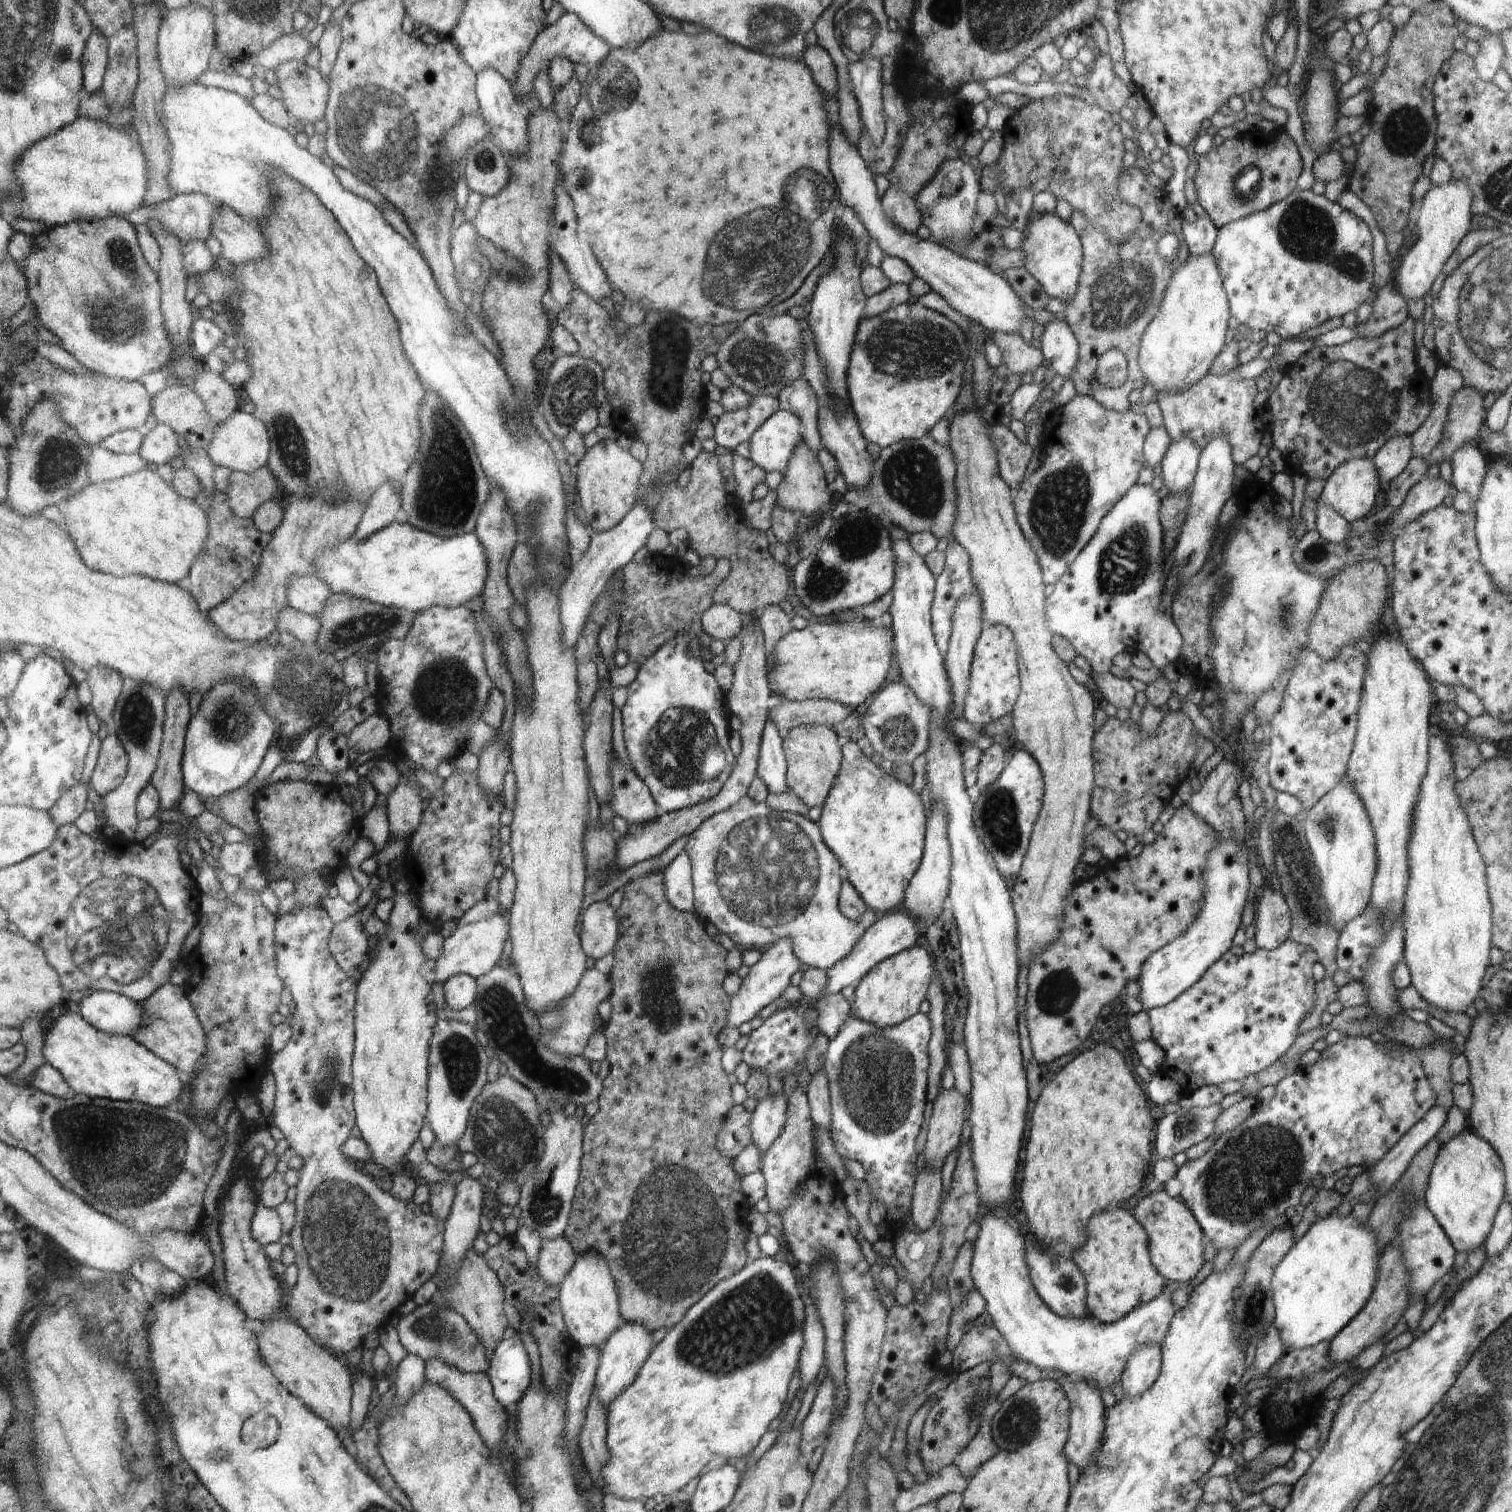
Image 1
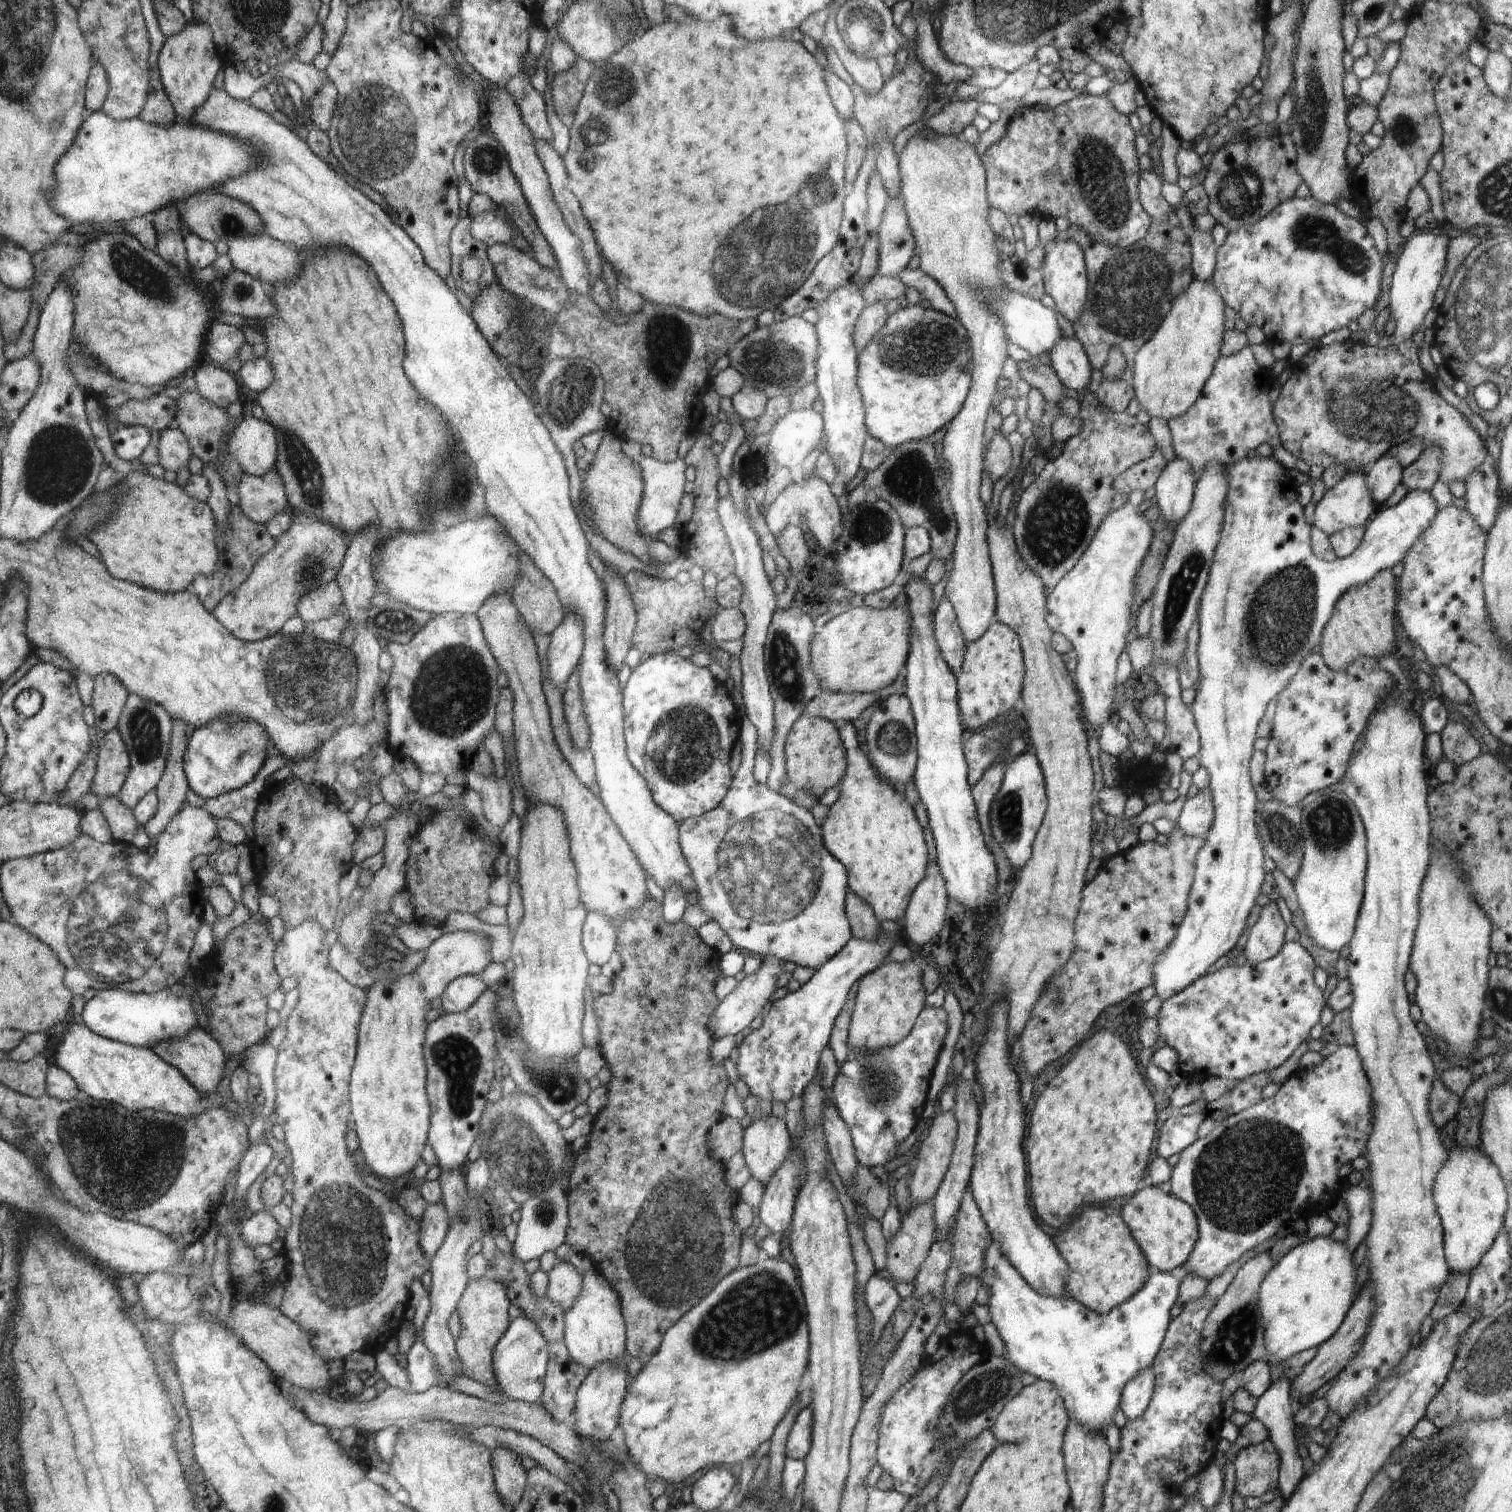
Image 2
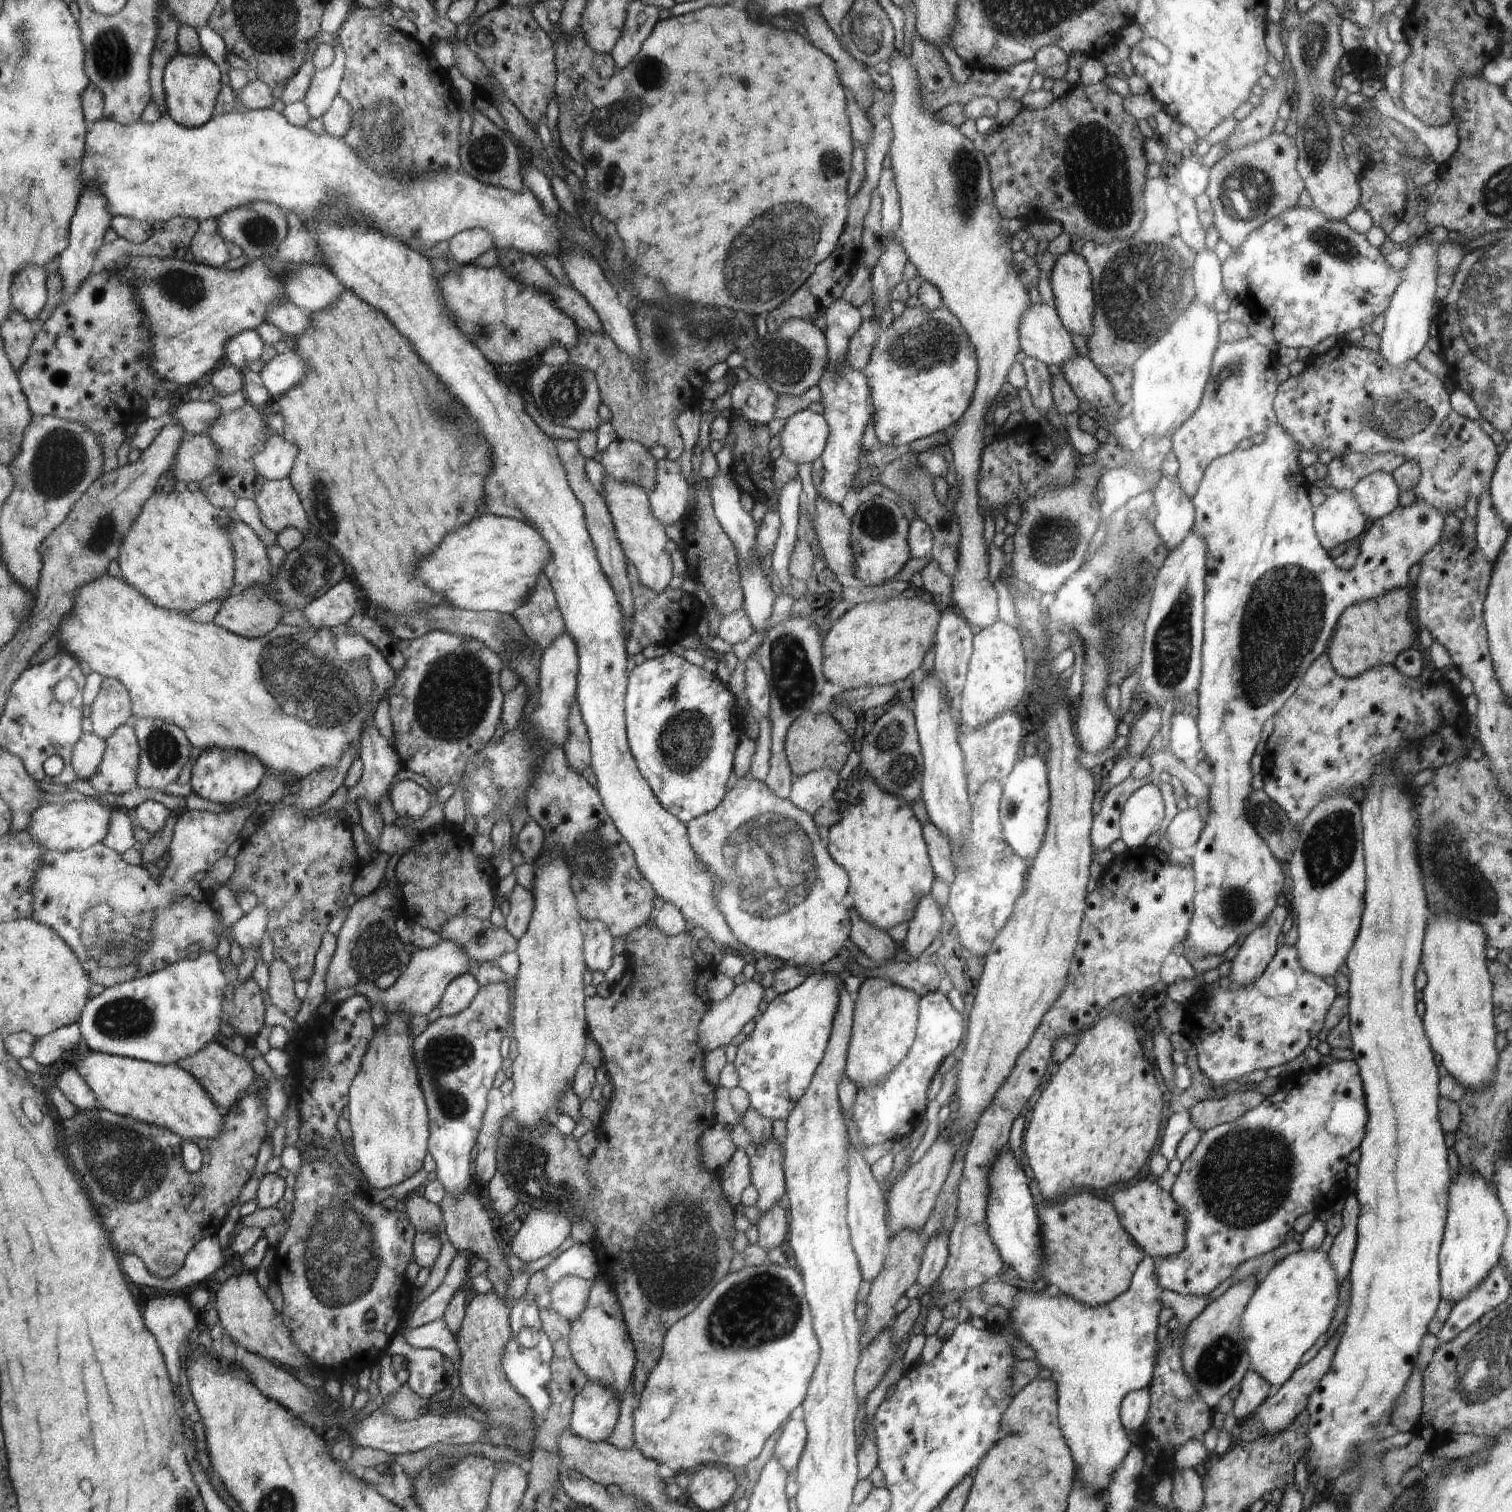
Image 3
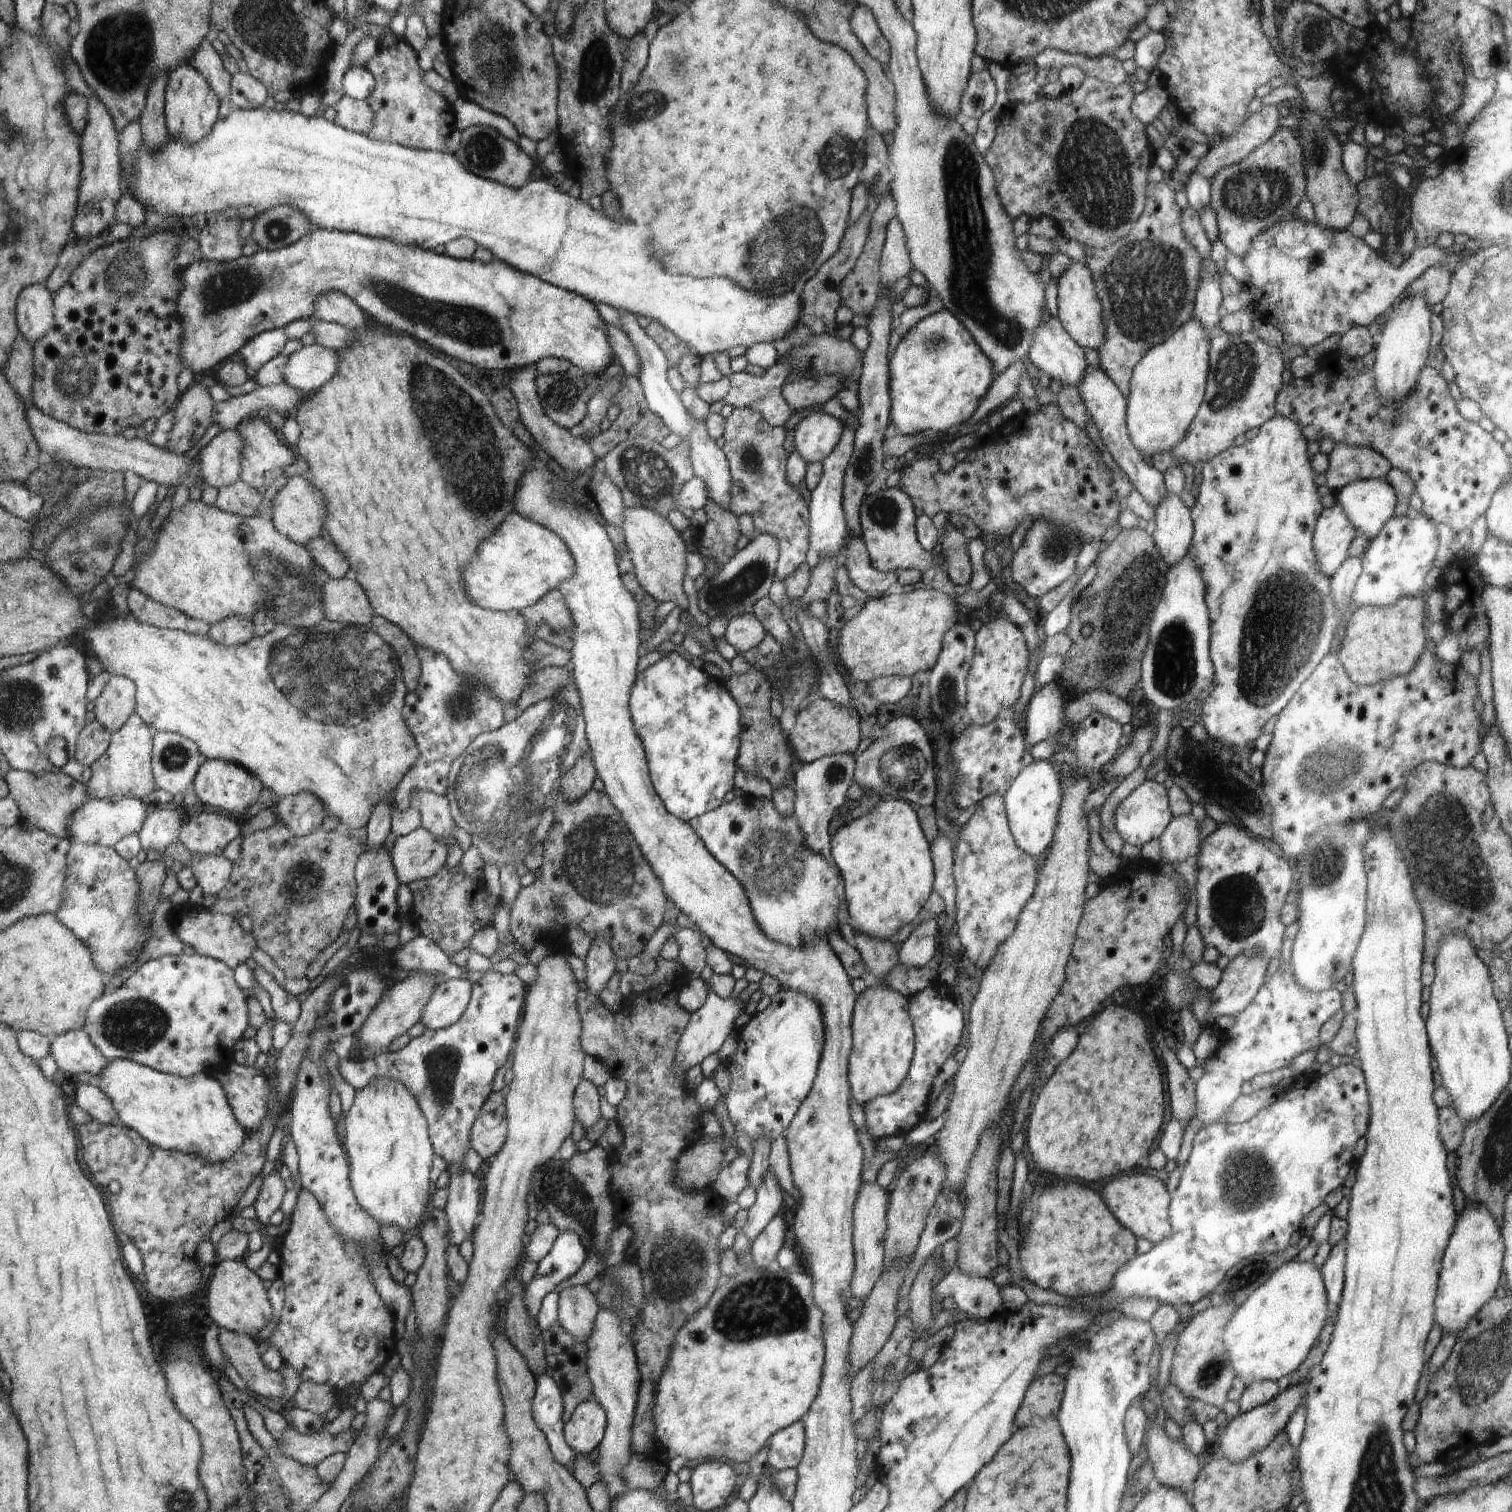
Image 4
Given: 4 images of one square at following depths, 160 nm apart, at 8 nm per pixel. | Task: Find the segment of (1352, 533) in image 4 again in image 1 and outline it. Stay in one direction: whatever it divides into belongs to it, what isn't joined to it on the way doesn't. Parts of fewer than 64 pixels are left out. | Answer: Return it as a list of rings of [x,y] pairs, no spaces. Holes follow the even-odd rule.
[[[1356,457],[1340,463],[1334,472],[1325,480],[1321,494],[1325,504],[1329,504],[1344,520],[1349,523],[1361,519],[1376,509],[1376,494],[1382,487],[1379,474],[1370,457]]]

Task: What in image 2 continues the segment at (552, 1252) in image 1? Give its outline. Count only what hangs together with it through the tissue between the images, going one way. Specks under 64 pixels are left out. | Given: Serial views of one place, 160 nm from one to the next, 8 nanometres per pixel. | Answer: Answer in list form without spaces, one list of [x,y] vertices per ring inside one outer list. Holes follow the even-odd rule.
[[[560,1260],[547,1272],[549,1283],[546,1296],[560,1303],[565,1311],[580,1294],[583,1276],[579,1270],[568,1261]]]

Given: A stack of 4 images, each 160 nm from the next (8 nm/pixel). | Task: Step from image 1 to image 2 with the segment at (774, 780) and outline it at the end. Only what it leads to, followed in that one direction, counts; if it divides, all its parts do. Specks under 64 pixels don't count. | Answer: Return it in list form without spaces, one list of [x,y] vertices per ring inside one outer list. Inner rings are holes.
[[[730,500],[720,502],[720,518],[722,518],[724,532],[728,534],[727,537],[730,540],[730,546],[732,546],[735,575],[743,586],[742,602],[739,602],[739,608],[746,617],[746,634],[742,638],[743,647],[738,656],[743,676],[741,682],[742,705],[745,706],[747,717],[757,730],[759,748],[769,754],[775,738],[776,724],[773,698],[765,673],[763,650],[767,639],[767,630],[777,607],[777,600],[772,591],[771,579],[764,572],[764,554],[758,535],[750,527],[749,518],[736,509]]]

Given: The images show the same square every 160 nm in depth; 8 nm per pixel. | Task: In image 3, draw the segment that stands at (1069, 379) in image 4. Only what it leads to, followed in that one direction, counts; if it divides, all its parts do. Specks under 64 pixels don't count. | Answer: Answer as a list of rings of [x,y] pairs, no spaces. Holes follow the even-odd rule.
[[[1037,300],[1021,320],[1020,347],[1027,357],[1060,367],[1076,352],[1071,335],[1057,309]]]

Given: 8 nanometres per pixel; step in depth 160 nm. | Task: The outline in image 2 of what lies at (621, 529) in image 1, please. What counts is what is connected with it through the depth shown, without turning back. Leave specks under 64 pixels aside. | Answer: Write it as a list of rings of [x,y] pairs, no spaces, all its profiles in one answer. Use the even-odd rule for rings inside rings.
[[[641,455],[639,458],[645,479],[645,496],[641,500],[640,510],[637,512],[637,531],[646,540],[651,541],[665,528],[671,527],[676,519],[681,498],[689,488],[684,477],[688,464],[685,459],[678,457],[669,463],[663,463],[654,457]],[[578,611],[564,613],[564,619],[551,634],[546,660],[549,666],[549,679],[561,685],[579,664],[583,651],[583,618]]]

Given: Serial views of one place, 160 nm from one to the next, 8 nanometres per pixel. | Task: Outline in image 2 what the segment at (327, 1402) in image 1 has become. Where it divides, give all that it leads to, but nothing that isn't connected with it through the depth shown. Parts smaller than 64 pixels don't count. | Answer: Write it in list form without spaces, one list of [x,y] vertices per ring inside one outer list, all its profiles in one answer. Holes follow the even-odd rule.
[[[240,1301],[233,1304],[230,1313],[230,1320],[228,1327],[232,1332],[242,1340],[246,1348],[252,1349],[269,1367],[274,1374],[285,1384],[290,1383],[294,1387],[300,1387],[306,1390],[316,1390],[328,1384],[328,1366],[322,1360],[322,1357],[314,1351],[310,1345],[310,1336],[305,1329],[302,1329],[290,1317],[284,1316],[280,1310],[274,1310],[270,1306],[262,1304],[250,1304],[250,1302]]]

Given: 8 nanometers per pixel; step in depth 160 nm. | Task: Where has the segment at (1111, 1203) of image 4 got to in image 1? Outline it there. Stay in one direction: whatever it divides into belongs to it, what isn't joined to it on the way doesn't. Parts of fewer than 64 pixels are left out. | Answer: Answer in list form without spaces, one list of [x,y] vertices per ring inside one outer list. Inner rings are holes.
[[[1151,1188],[1134,1210],[1149,1234],[1149,1253],[1152,1264],[1166,1282],[1190,1282],[1200,1272],[1204,1262],[1204,1236],[1192,1211],[1179,1198],[1170,1197],[1163,1188]]]

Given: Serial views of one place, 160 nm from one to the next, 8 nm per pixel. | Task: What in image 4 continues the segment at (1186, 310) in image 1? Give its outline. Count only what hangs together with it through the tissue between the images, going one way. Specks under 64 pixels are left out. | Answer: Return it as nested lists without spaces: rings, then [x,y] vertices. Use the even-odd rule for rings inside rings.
[[[1192,317],[1166,342],[1146,352],[1146,360],[1134,372],[1134,396],[1128,392],[1126,426],[1132,446],[1145,459],[1152,454],[1174,450],[1186,436],[1205,396],[1212,334]]]

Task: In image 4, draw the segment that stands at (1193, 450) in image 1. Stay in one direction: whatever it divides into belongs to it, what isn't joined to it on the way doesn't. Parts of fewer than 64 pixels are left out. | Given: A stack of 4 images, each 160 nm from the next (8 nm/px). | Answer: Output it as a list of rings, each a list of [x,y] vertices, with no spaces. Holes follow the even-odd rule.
[[[1166,492],[1158,504],[1154,519],[1156,531],[1152,536],[1154,546],[1168,566],[1176,566],[1188,555],[1193,540],[1193,523],[1190,510],[1179,496]]]

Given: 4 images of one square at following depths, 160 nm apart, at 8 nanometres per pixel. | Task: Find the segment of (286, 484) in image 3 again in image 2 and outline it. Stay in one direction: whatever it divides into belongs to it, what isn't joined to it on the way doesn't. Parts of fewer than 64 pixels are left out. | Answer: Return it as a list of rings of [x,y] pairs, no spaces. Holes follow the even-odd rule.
[[[274,467],[261,477],[244,473],[239,478],[235,490],[239,496],[237,505],[254,522],[265,524],[277,512],[292,512],[286,496],[285,483],[281,473]]]

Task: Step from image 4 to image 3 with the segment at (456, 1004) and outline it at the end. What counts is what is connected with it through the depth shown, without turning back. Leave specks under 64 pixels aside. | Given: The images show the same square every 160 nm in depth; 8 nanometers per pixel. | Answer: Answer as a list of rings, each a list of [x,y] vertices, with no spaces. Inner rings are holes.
[[[466,973],[457,976],[445,991],[440,1008],[441,1016],[454,1016],[467,1009],[472,999],[477,995],[480,986],[474,975]]]

